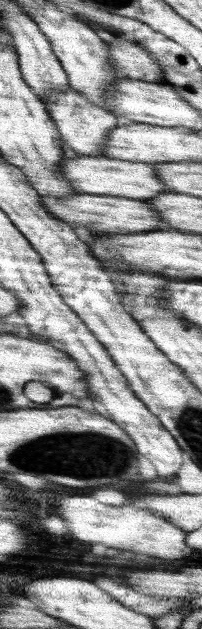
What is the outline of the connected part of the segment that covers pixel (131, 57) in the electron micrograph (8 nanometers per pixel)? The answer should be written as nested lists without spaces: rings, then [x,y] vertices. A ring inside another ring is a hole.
[[[127,39],[109,44],[109,63],[125,78],[149,83],[164,82],[164,72],[155,60],[149,58],[149,52]]]

